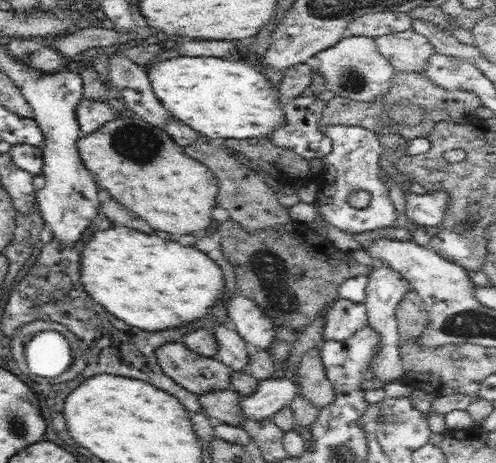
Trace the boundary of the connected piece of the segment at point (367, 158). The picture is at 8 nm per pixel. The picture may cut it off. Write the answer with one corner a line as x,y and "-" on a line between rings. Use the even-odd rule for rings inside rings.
336,124
336,126
326,126
324,134
330,137
331,151
321,160
324,169
322,182
317,188
316,198
314,203
317,205
322,218
331,224
334,228
342,230
349,234
363,233
367,231
374,231
377,228
384,228
385,226
398,227
398,209
392,203
389,195
389,188
387,183
380,177
380,158
383,151
381,142
375,132
368,130
362,126
348,126
344,124
-
358,190
366,190
370,194
370,203
366,208
354,208
348,198
352,192

